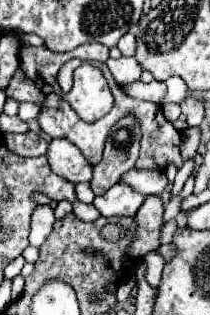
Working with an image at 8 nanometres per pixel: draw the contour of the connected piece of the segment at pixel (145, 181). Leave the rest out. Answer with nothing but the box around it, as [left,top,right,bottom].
[122,170,168,196]

